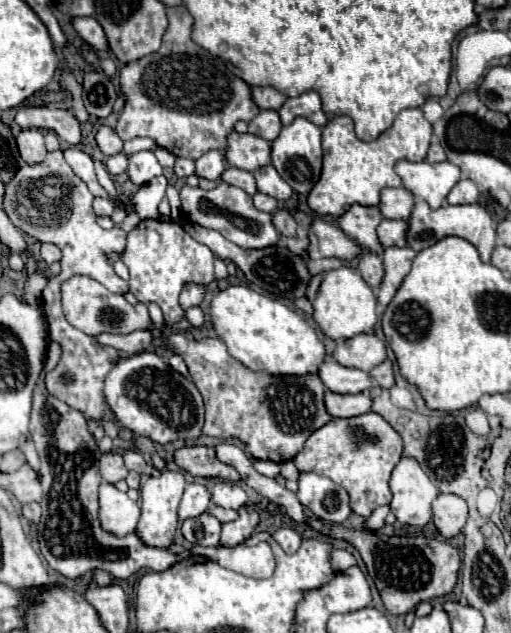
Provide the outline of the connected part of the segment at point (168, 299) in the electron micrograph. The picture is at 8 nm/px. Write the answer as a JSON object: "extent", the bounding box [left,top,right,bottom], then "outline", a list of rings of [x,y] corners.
{"extent":[121,222,215,324],"outline":[[[139,222],[135,230],[129,232],[125,254],[121,260],[129,268],[129,290],[131,294],[149,304],[157,302],[163,310],[165,322],[175,324],[183,318],[183,310],[179,306],[179,292],[185,284],[209,284],[215,280],[213,272],[213,252],[193,240],[183,226],[175,222]]]}

